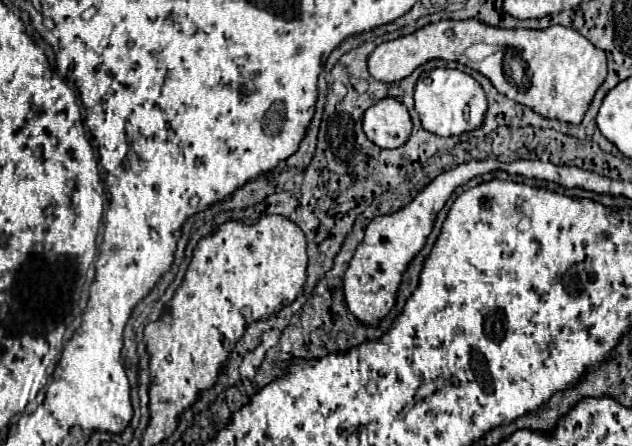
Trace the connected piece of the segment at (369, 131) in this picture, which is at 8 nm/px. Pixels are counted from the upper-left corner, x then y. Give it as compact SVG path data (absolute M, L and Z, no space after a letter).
M382 99L364 113L364 133L380 149L402 147L412 133L410 113L400 101Z

